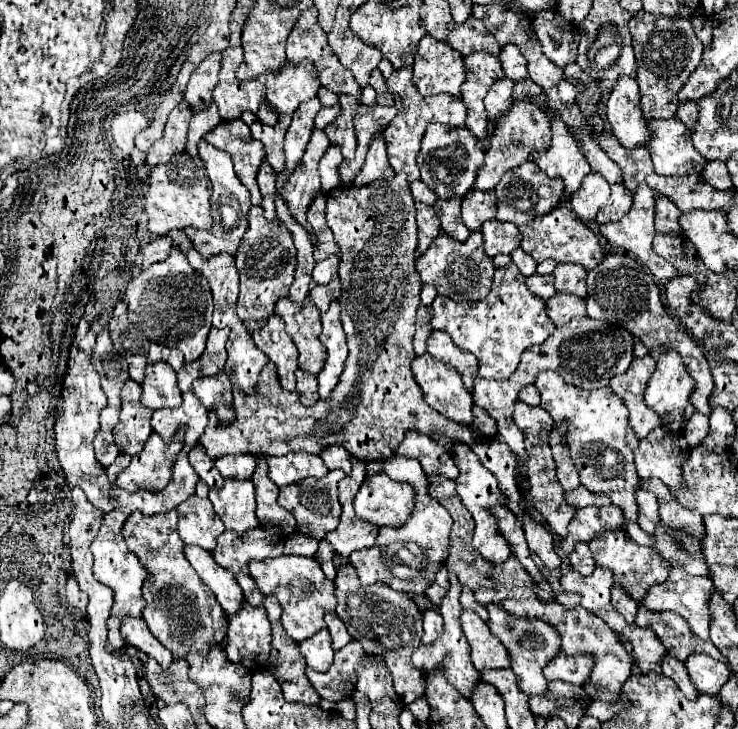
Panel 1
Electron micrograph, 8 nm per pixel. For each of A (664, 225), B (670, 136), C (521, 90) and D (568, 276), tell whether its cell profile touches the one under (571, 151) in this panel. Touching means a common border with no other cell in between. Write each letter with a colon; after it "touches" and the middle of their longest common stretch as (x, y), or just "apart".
A: apart
B: apart
C: touches (533, 95)
D: apart

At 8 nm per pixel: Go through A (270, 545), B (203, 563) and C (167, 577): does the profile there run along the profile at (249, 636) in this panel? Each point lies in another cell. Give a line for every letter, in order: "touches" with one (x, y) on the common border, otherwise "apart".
A: touches (252, 605)
B: touches (237, 610)
C: touches (227, 626)

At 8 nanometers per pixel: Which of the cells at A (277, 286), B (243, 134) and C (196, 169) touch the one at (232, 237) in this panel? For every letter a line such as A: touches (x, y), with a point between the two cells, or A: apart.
A: touches (245, 230)
B: touches (233, 167)
C: touches (208, 199)

